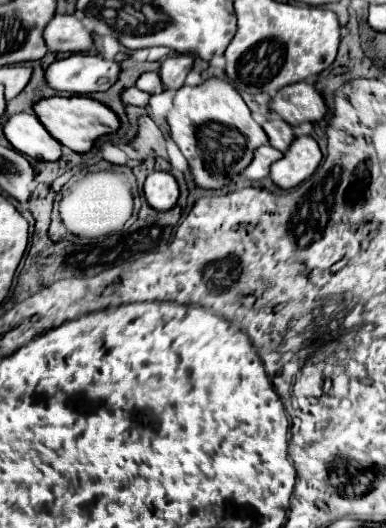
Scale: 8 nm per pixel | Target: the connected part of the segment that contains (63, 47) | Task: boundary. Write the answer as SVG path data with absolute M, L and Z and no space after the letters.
M54 16L44 28L44 42L48 52L84 52L92 46L92 34L76 16Z

